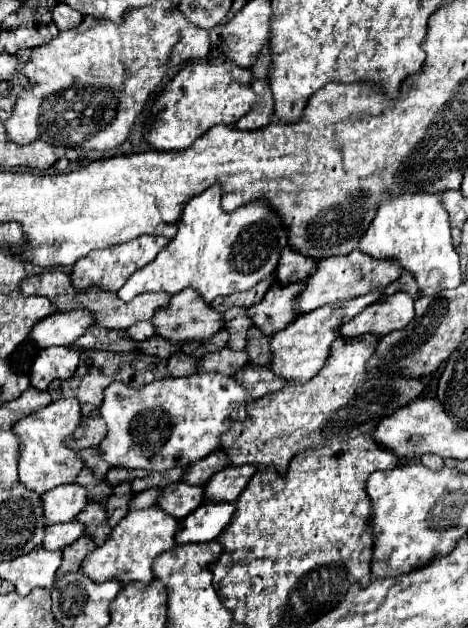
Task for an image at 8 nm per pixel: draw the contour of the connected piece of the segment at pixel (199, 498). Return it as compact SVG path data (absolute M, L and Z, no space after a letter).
M184 481L164 487L156 501L156 505L162 511L170 513L176 519L184 519L188 513L192 513L192 509L196 509L202 503L204 503L204 487L188 485Z

